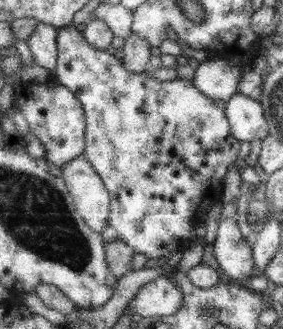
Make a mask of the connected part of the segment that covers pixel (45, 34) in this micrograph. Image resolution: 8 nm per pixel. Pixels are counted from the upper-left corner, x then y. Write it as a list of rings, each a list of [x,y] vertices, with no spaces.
[[[38,21],[34,32],[27,38],[28,46],[34,58],[34,64],[50,72],[57,68],[57,32],[59,28]]]

